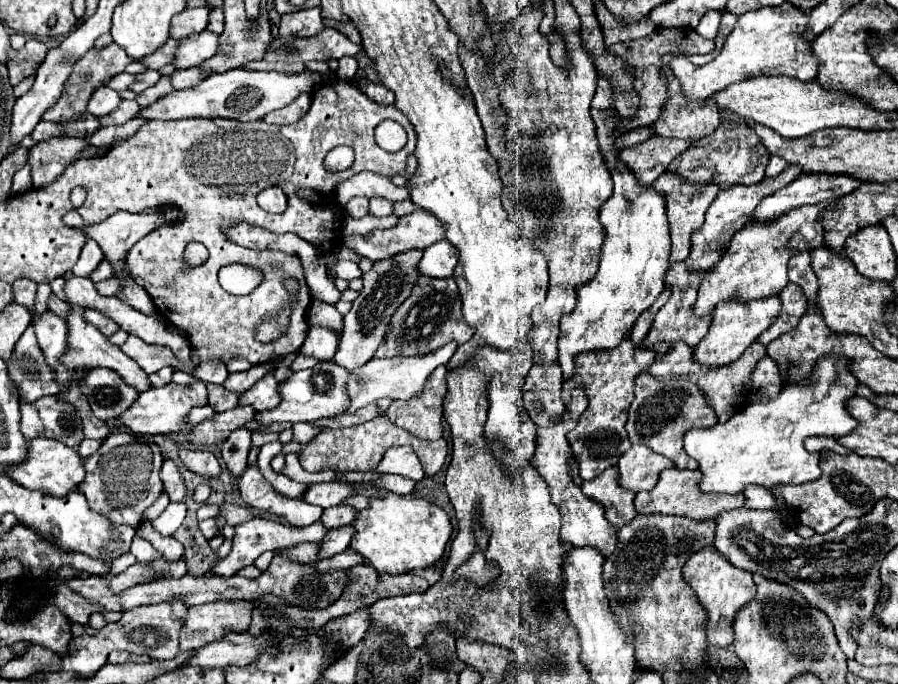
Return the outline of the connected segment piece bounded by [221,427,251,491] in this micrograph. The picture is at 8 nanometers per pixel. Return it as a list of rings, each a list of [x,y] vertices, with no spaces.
[[[237,429],[227,437],[221,449],[221,457],[233,477],[233,491],[239,491],[239,477],[245,471],[245,457],[251,447],[251,431],[249,429]]]

